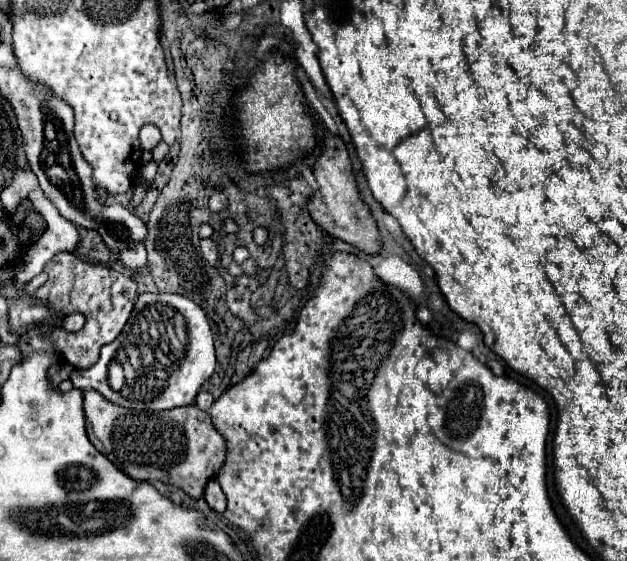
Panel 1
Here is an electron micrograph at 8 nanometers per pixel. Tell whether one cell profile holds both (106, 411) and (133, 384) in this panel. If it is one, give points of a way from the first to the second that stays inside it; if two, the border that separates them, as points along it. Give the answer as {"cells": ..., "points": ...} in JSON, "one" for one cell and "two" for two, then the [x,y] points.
{"cells":"two","points":[[84,391],[97,390],[106,397],[106,400],[110,400],[110,402],[114,402],[118,406],[134,410],[161,412],[184,406]]}

